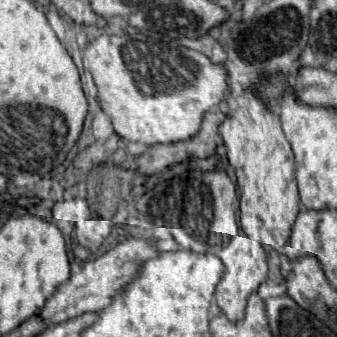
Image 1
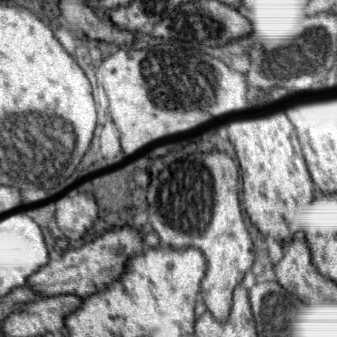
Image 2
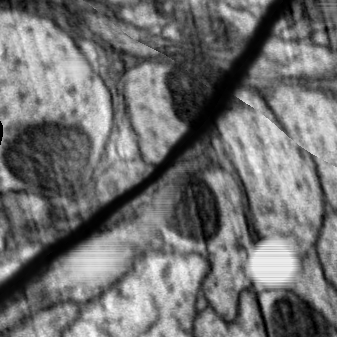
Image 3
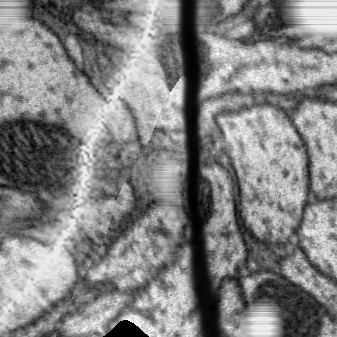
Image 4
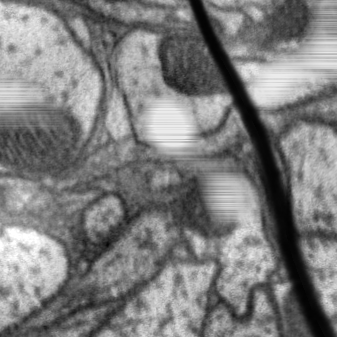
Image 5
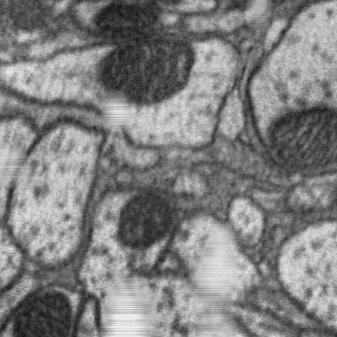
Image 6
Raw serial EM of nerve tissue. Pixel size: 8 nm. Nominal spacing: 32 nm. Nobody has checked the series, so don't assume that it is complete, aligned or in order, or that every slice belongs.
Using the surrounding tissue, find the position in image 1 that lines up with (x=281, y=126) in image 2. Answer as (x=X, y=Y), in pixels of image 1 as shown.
(x=280, y=150)

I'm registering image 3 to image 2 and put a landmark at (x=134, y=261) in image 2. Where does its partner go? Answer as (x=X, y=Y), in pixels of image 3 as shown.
(x=132, y=260)

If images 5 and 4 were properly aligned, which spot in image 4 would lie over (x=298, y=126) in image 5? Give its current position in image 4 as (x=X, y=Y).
(x=310, y=108)

